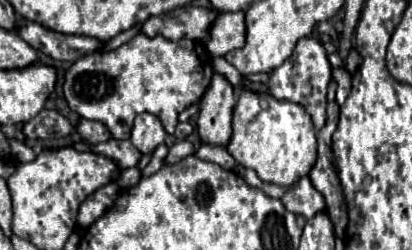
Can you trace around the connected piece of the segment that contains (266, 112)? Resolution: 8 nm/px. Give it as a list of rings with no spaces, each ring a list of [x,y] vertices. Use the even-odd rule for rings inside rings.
[[[244,91],[234,109],[232,139],[228,143],[230,155],[238,165],[250,167],[266,183],[292,187],[306,177],[316,163],[316,133],[310,115],[296,103],[276,101],[272,95],[258,95]]]

